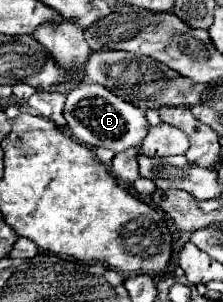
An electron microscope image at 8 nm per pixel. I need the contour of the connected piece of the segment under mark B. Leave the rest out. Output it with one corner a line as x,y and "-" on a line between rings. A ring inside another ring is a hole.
81,84
73,92
67,94
67,102
63,108
65,120
73,132
73,136
93,148
109,148
115,154
125,148
139,148
149,132
149,122
145,112
135,108
133,104
117,98
111,90
101,84

